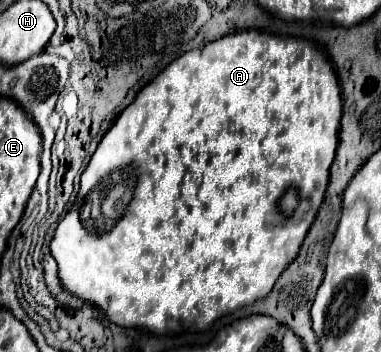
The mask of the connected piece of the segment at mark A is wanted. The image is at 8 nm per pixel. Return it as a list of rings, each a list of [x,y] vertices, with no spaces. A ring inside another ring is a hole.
[[[241,30],[209,42],[203,48],[185,52],[159,76],[155,76],[121,112],[111,130],[101,138],[87,168],[83,170],[75,204],[59,222],[49,246],[59,264],[59,280],[63,288],[91,304],[97,304],[107,312],[109,320],[119,326],[147,328],[157,334],[179,332],[187,326],[209,328],[221,314],[229,314],[245,308],[245,304],[249,306],[257,300],[263,300],[271,292],[283,268],[287,268],[287,264],[297,256],[301,242],[323,202],[329,182],[329,168],[335,160],[335,148],[339,144],[341,116],[343,102],[335,70],[321,46],[311,40],[275,36],[261,30]],[[291,188],[297,196],[297,206],[291,214],[285,214],[281,210],[281,200]]]

